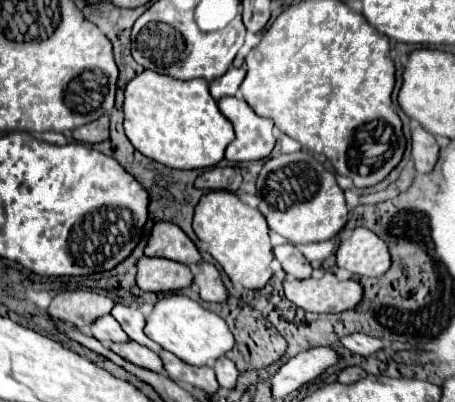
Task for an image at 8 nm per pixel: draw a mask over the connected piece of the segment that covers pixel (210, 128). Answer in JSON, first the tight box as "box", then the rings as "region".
{"box":[125,71,235,169],"region":[[[143,71],[125,87],[125,133],[133,147],[141,151],[145,157],[173,167],[173,169],[205,169],[217,165],[223,155],[225,147],[235,139],[233,125],[229,119],[219,111],[217,101],[209,93],[209,83],[205,79],[193,81],[179,81],[169,75],[159,75],[153,71]]]}

